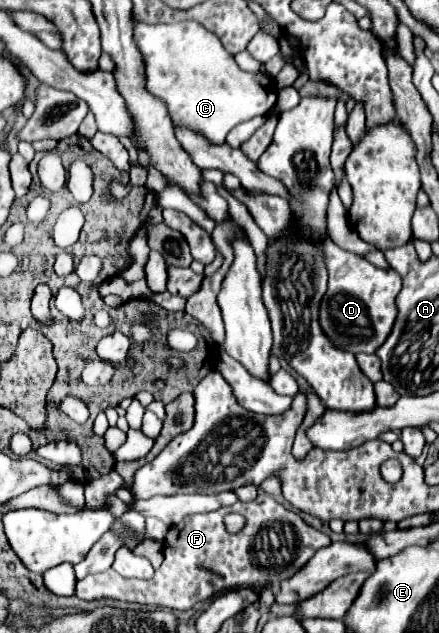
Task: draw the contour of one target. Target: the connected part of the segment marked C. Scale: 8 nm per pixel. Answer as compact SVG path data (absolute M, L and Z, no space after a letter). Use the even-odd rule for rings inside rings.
M175 22L175 24L135 24L133 40L141 52L147 76L147 90L153 96L159 96L167 104L167 112L175 128L191 128L199 132L209 144L223 144L225 136L241 122L247 122L255 116L267 114L275 100L275 84L265 74L245 72L237 66L235 58L223 48L213 32L199 26L197 22Z

